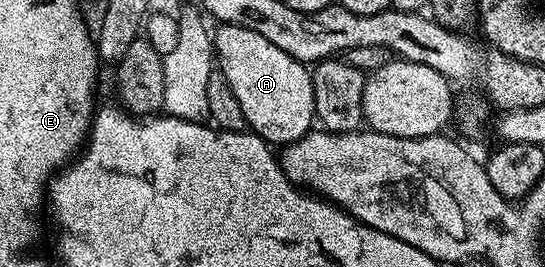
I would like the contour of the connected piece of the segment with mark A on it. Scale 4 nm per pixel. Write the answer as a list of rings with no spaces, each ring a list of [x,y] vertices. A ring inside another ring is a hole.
[[[219,24],[212,36],[215,66],[230,81],[230,89],[234,89],[234,97],[238,97],[238,105],[242,105],[242,113],[246,117],[251,134],[259,135],[269,145],[287,145],[298,141],[313,130],[316,119],[314,105],[314,85],[311,70],[298,62],[290,53],[282,53],[278,45],[266,41],[266,37],[254,33],[254,29],[242,29],[238,25]]]

